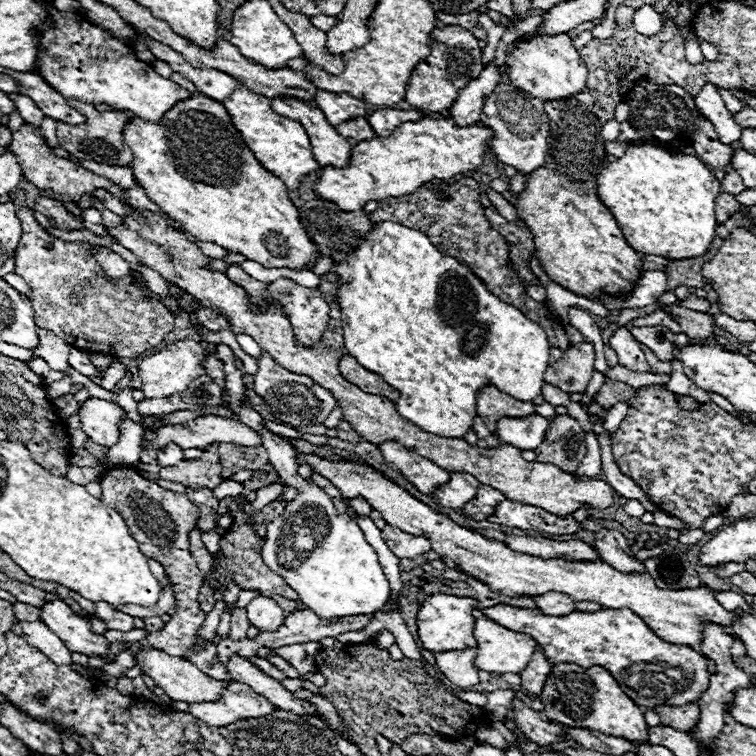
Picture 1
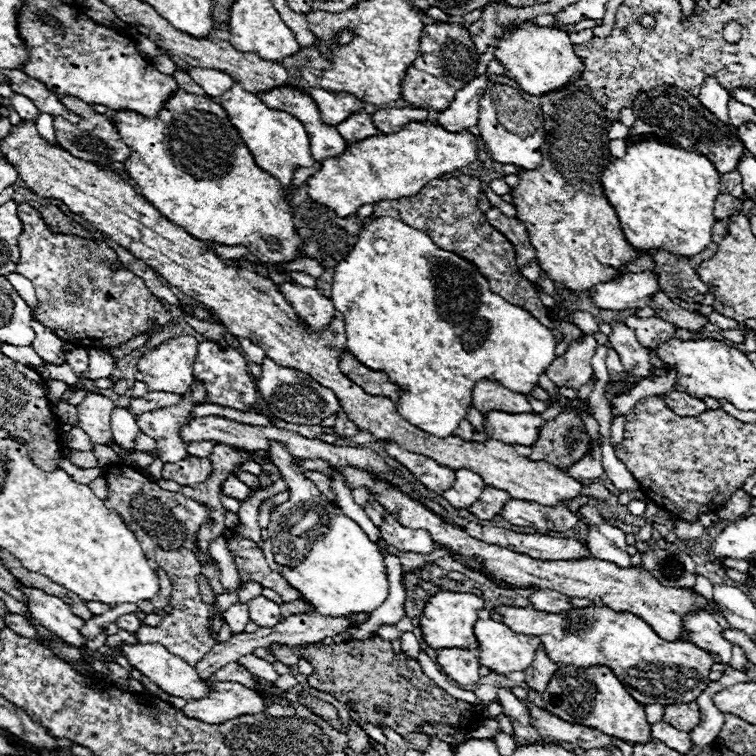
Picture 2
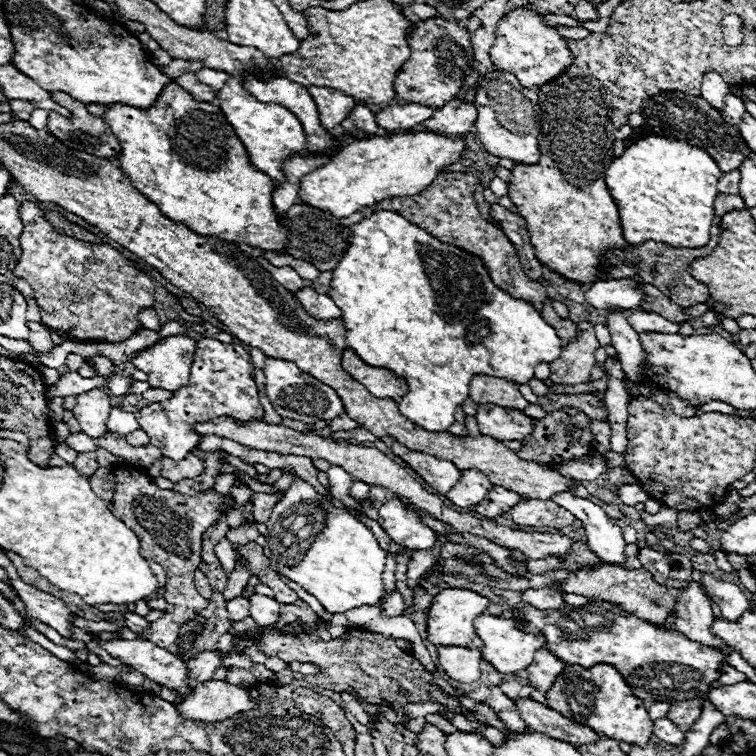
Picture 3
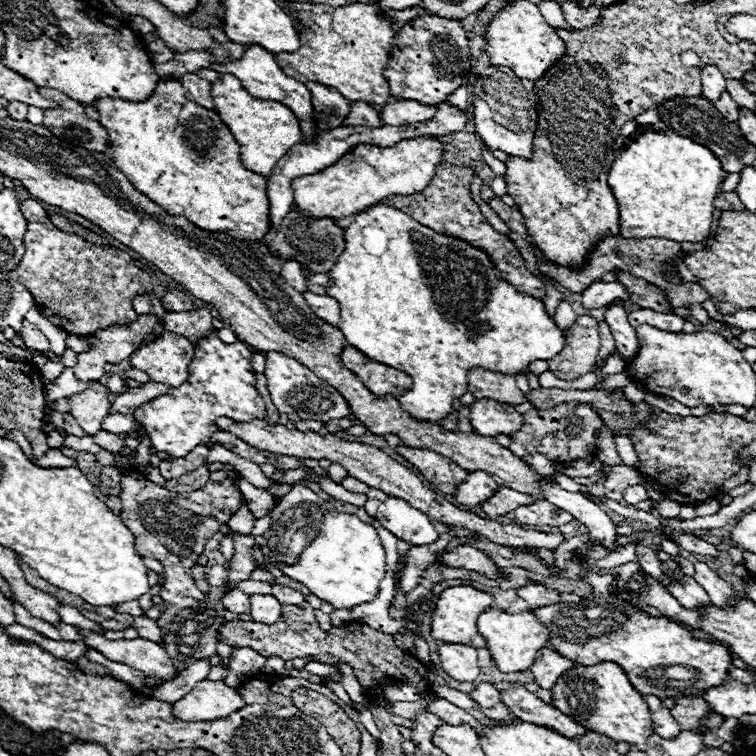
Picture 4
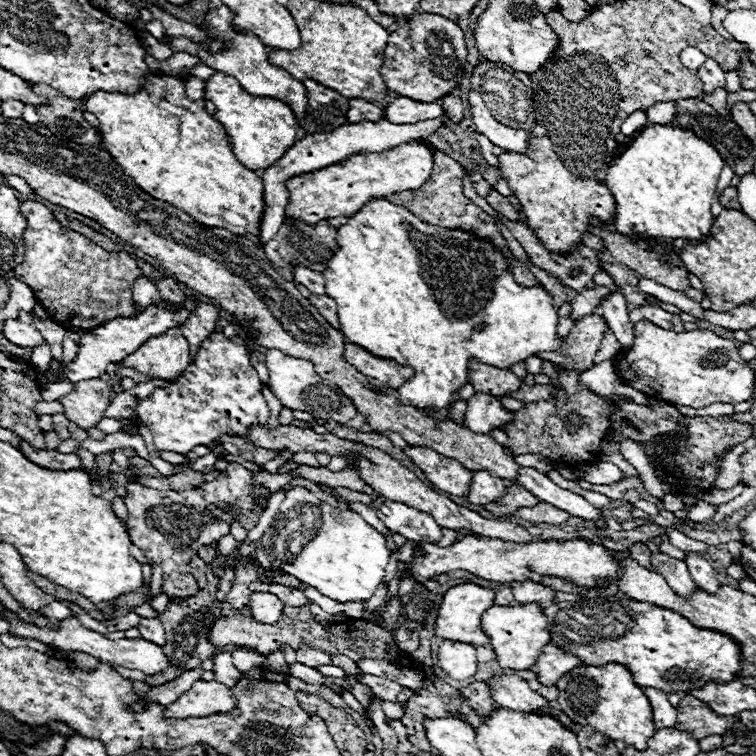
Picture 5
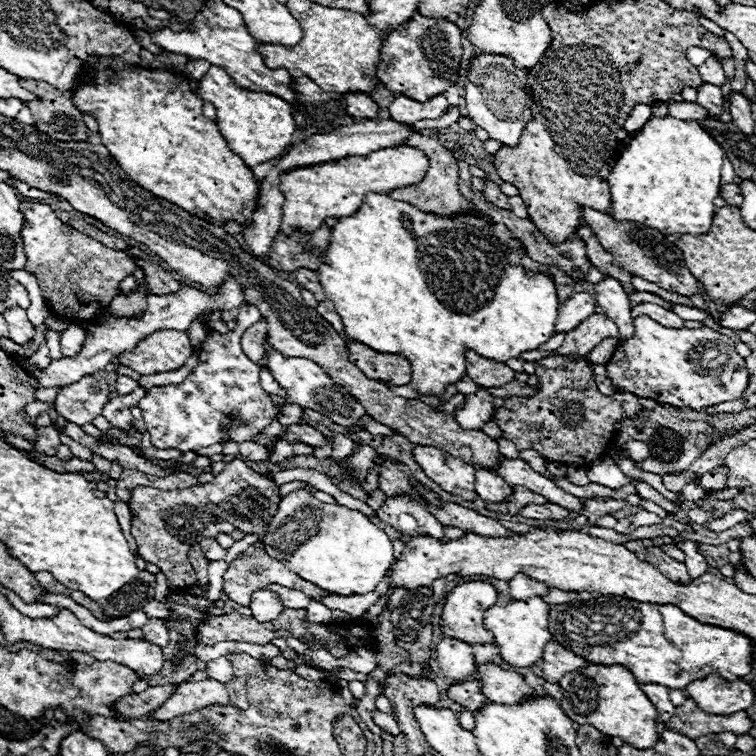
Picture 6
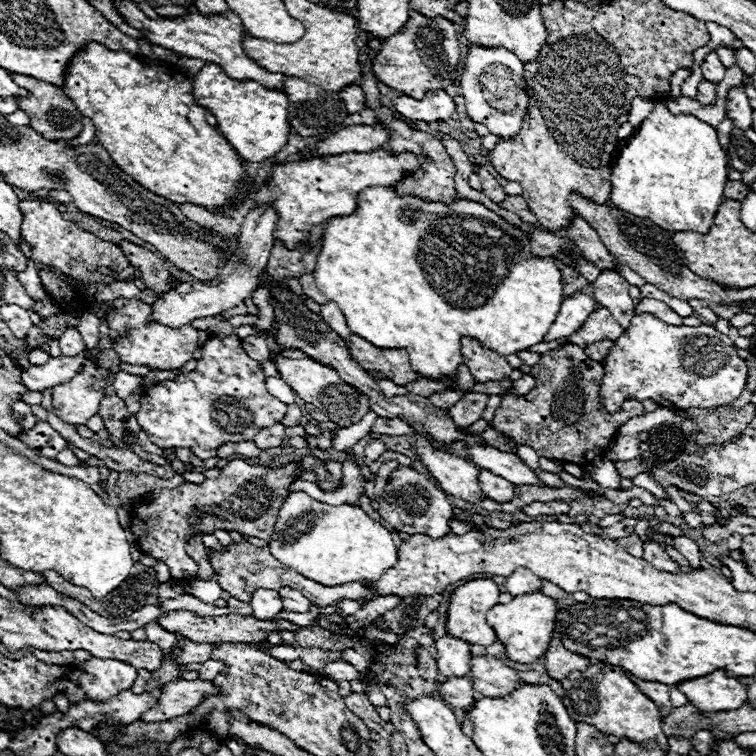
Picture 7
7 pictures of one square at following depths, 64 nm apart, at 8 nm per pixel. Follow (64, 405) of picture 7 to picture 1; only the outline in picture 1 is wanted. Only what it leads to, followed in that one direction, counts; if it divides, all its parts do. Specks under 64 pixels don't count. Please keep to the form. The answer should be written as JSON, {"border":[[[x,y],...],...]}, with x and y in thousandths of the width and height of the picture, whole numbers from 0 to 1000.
{"border":[[[116,526],[106,540],[106,569],[132,590],[151,590],[159,582],[159,556],[164,542],[143,529]]]}

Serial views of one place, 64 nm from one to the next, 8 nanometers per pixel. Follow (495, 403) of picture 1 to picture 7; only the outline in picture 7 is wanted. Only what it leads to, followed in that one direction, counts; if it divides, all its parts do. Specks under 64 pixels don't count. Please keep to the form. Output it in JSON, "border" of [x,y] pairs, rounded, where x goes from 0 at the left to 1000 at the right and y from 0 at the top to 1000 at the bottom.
{"border":[[[611,447],[611,471],[614,471],[614,481],[619,484],[622,495],[627,497],[630,505],[661,505],[669,503],[675,497],[675,492],[680,489],[669,474],[640,463],[630,450],[624,447]]]}

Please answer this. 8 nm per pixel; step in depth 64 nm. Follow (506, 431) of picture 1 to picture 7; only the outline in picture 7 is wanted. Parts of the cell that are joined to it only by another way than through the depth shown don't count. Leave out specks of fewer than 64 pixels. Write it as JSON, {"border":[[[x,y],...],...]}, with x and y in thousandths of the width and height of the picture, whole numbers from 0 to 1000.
{"border":[[[619,519],[611,524],[608,532],[603,532],[593,545],[598,550],[598,556],[603,558],[603,563],[608,566],[619,566],[627,558],[638,556],[638,545],[643,540],[646,532],[646,521],[638,519]]]}

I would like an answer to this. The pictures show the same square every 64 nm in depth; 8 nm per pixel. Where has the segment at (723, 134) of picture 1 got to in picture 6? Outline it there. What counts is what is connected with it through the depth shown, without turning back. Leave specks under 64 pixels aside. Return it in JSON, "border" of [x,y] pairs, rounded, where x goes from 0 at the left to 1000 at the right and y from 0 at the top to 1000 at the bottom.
{"border":[[[939,74],[929,87],[923,87],[923,95],[926,95],[926,101],[929,101],[929,108],[934,108],[934,111],[955,114],[955,111],[960,108],[955,85],[952,85],[944,74]]]}

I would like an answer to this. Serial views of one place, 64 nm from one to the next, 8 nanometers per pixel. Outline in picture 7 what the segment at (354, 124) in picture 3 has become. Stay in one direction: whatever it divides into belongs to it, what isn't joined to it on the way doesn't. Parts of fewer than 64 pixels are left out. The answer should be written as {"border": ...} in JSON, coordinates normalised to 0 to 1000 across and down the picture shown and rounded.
{"border":[[[458,114],[452,122],[450,122],[450,130],[455,132],[458,143],[460,143],[460,151],[471,151],[476,148],[484,138],[481,138],[481,122],[476,114]]]}

